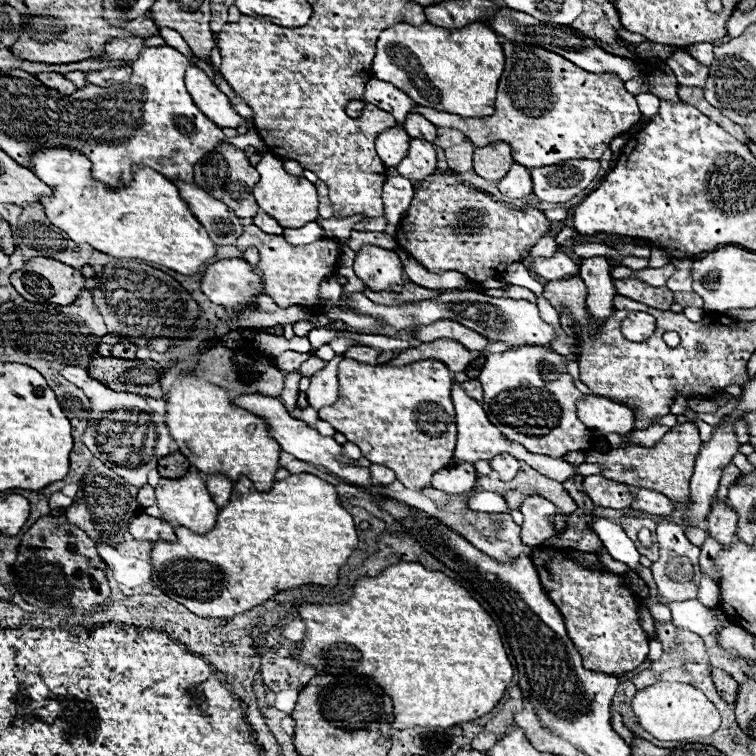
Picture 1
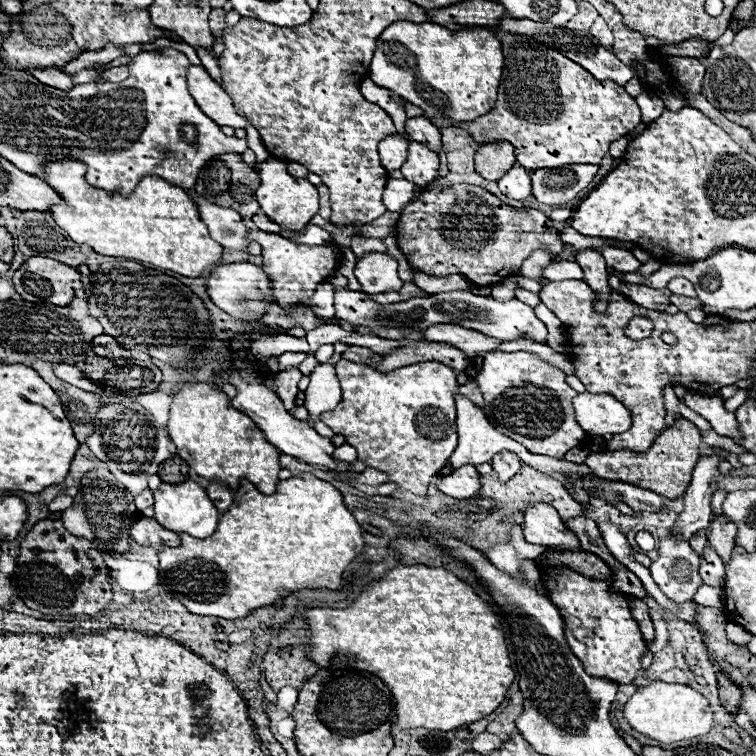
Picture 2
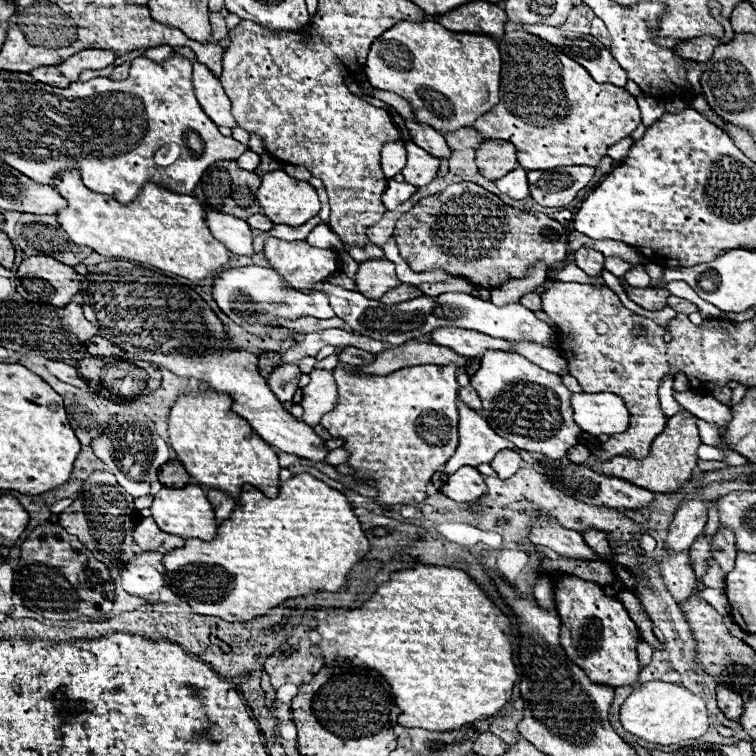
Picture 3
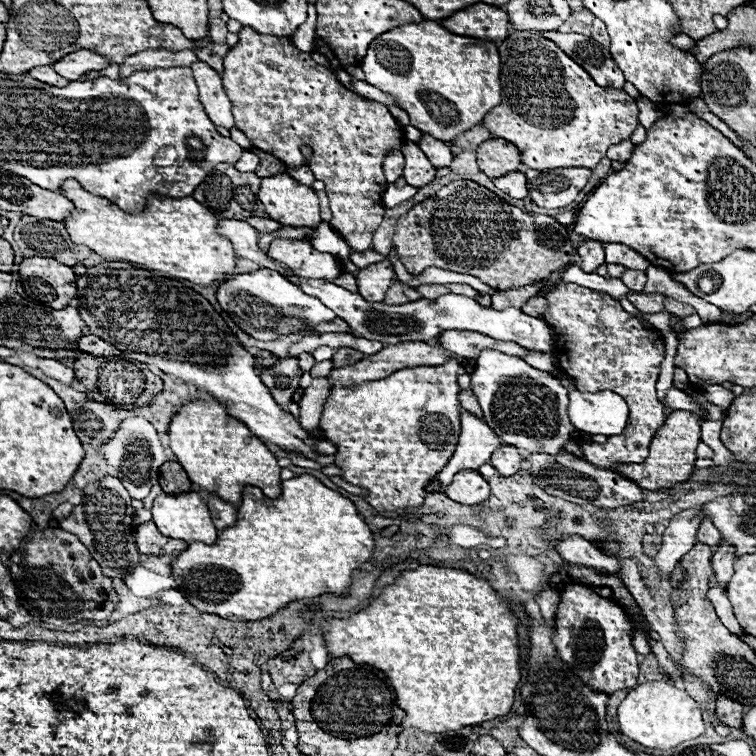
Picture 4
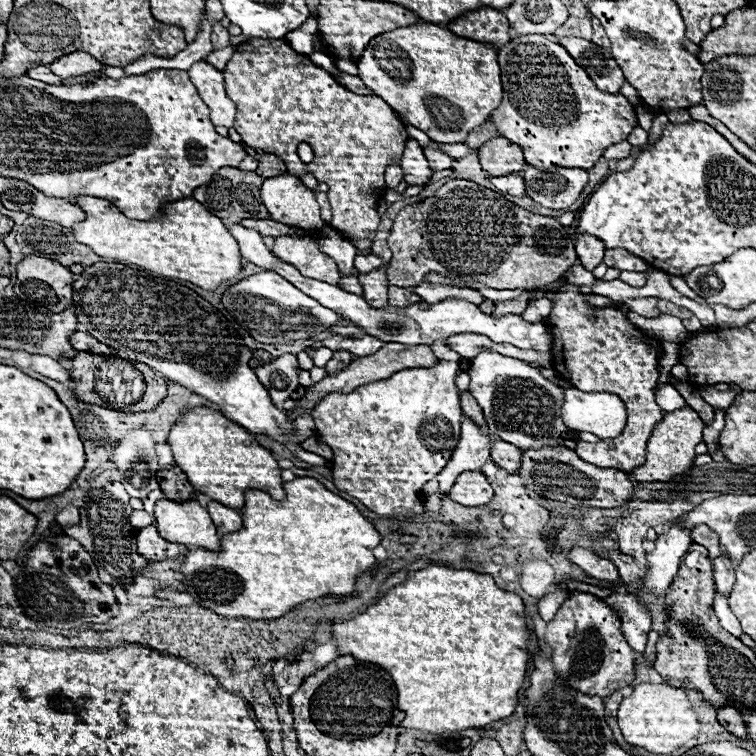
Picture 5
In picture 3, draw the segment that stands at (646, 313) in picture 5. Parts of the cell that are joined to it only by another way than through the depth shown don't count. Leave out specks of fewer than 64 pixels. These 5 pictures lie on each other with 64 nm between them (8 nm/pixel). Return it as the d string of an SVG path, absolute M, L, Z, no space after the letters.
M626 286L626 294L632 302L652 312L662 310L670 296L670 292L664 288L632 288L632 286Z

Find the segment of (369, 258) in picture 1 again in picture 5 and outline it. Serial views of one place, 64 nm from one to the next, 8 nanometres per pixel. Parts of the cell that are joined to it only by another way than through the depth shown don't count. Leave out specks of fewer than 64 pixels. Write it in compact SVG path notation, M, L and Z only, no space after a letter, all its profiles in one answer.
M382 264L380 268L368 272L368 274L358 274L358 280L362 284L364 290L364 300L368 304L372 304L374 308L382 308L386 306L388 300L388 276L386 276L386 264Z

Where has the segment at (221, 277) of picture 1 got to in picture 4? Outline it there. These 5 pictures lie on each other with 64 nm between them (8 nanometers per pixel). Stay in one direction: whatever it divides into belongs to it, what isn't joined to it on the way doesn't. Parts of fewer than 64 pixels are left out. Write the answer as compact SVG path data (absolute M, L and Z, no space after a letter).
M258 268L246 274L230 274L216 292L218 304L222 306L224 312L230 314L230 318L248 334L252 334L258 340L276 340L280 338L278 334L292 334L294 330L302 330L302 324L312 322L330 322L336 318L335 313L326 307L318 298L304 294L302 290L298 290L292 282L288 282L286 278L266 278L266 268Z

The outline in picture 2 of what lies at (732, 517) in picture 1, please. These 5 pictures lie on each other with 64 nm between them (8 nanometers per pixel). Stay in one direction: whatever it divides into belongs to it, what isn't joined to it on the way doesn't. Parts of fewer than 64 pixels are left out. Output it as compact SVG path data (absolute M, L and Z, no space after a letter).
M724 514L712 516L710 528L708 528L708 542L712 544L712 548L722 560L730 560L734 540L736 540L736 524Z

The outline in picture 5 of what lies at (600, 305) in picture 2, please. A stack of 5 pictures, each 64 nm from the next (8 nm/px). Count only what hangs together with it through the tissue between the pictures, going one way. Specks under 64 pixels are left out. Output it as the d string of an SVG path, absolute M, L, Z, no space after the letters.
M578 234L576 254L578 254L578 258L580 258L580 264L582 264L586 270L594 270L594 268L602 262L604 250L606 250L606 246L604 246L598 238Z

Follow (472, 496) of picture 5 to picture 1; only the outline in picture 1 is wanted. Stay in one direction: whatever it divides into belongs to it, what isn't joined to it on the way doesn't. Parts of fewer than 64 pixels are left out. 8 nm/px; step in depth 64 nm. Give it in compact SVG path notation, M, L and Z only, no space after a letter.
M456 464L454 468L448 470L440 468L434 476L430 486L448 494L466 494L474 488L476 482L476 470L472 464Z

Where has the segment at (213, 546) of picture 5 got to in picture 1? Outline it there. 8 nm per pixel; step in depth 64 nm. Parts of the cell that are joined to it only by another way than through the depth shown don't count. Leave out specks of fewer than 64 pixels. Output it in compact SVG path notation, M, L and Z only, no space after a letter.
M188 472L180 480L160 478L160 482L156 486L156 498L158 498L160 510L164 512L162 518L166 518L166 522L170 522L172 526L186 526L192 532L204 534L210 528L214 528L214 524L216 524L218 506L212 502L212 498L210 498L210 494L206 490L206 484L204 484L200 472Z

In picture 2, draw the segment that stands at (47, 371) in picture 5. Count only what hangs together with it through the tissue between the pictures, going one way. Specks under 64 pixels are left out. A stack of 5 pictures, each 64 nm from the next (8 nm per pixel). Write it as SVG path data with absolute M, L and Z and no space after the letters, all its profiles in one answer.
M56 364L56 366L54 366L54 372L56 372L58 378L62 378L62 380L66 380L66 382L70 382L70 384L74 384L74 386L86 390L86 392L106 392L106 390L100 388L98 384L90 382L76 366L70 366L70 364Z

